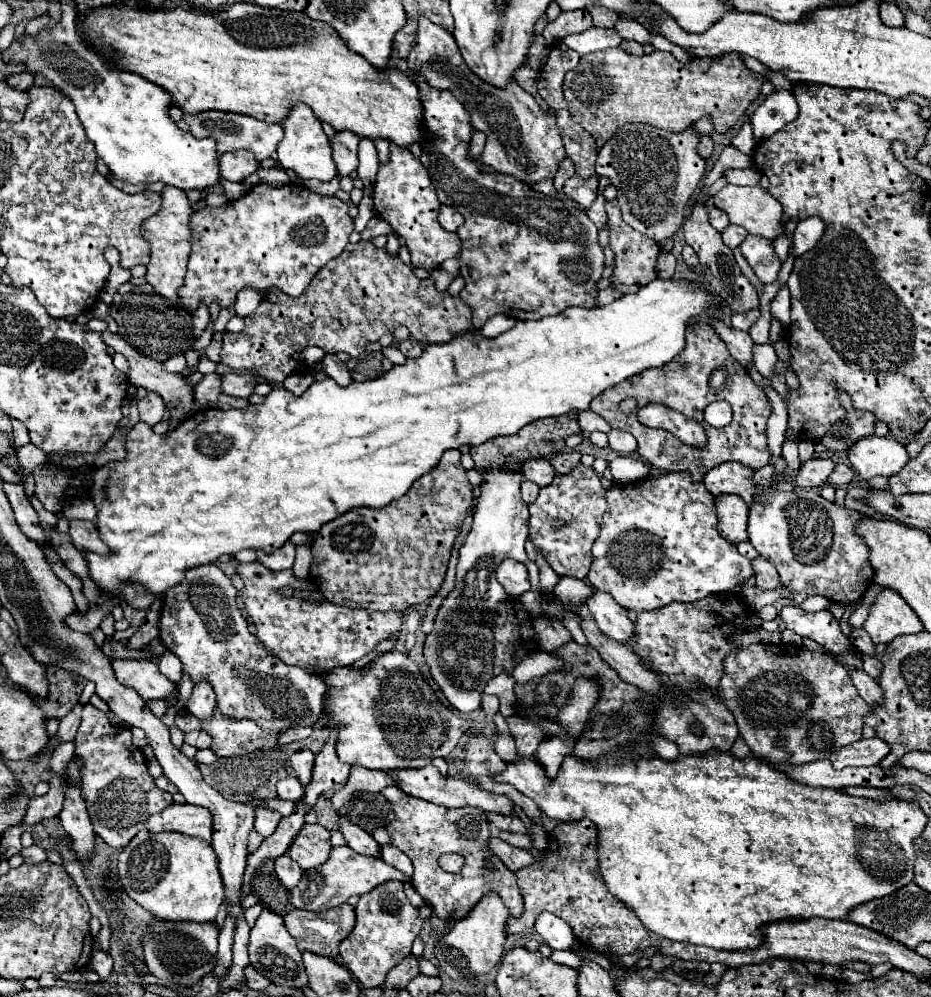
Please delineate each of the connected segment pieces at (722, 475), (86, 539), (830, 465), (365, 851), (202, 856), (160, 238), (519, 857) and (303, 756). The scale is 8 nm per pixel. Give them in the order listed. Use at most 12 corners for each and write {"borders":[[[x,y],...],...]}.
{"borders":[[[721,463],[703,477],[709,493],[753,503],[753,469]],[[69,519],[69,535],[79,551],[109,553],[95,523]],[[809,459],[789,483],[821,487],[833,469],[831,459]],[[345,815],[339,831],[347,845],[361,855],[377,855],[377,841]],[[139,831],[125,893],[163,921],[213,921],[225,895],[211,845]],[[163,189],[163,205],[143,223],[151,243],[145,279],[181,303],[191,253],[187,195]],[[499,837],[489,849],[511,869],[535,863],[527,849],[509,845]],[[309,749],[289,757],[297,779],[307,787],[315,755]]]}

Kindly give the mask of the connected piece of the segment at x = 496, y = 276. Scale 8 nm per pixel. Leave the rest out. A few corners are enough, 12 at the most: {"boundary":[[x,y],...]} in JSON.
{"boundary":[[413,77],[421,149],[465,223],[459,297],[543,319],[595,307],[605,255],[569,199],[467,157],[471,123]]}

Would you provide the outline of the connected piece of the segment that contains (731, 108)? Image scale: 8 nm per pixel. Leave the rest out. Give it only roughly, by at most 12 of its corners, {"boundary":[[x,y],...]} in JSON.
{"boundary":[[621,47],[563,81],[597,147],[635,121],[723,133],[763,75],[739,53],[681,63]]}

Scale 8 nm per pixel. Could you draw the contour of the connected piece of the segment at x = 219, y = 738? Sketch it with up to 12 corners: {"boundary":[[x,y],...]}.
{"boundary":[[219,711],[203,729],[219,757],[275,747],[277,731]]}

